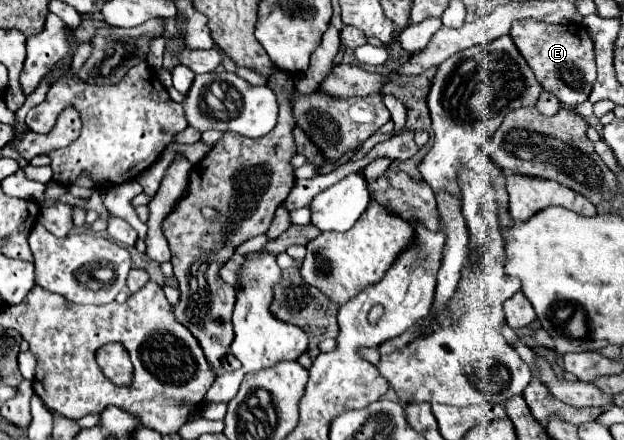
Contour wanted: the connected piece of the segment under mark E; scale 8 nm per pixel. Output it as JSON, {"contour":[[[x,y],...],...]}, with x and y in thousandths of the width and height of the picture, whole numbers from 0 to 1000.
{"contour":[[[835,43],[822,52],[819,84],[873,207],[915,243],[941,230],[957,166],[950,93],[934,57],[880,57],[857,43]]]}

